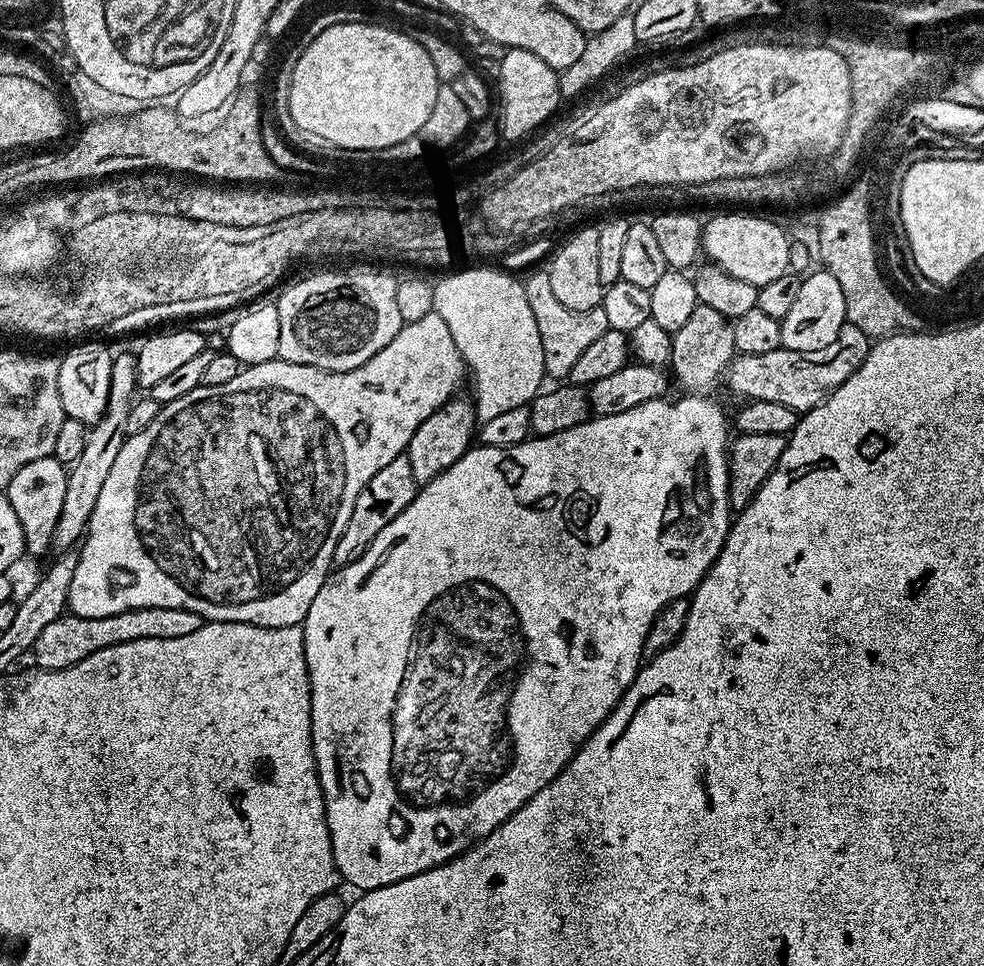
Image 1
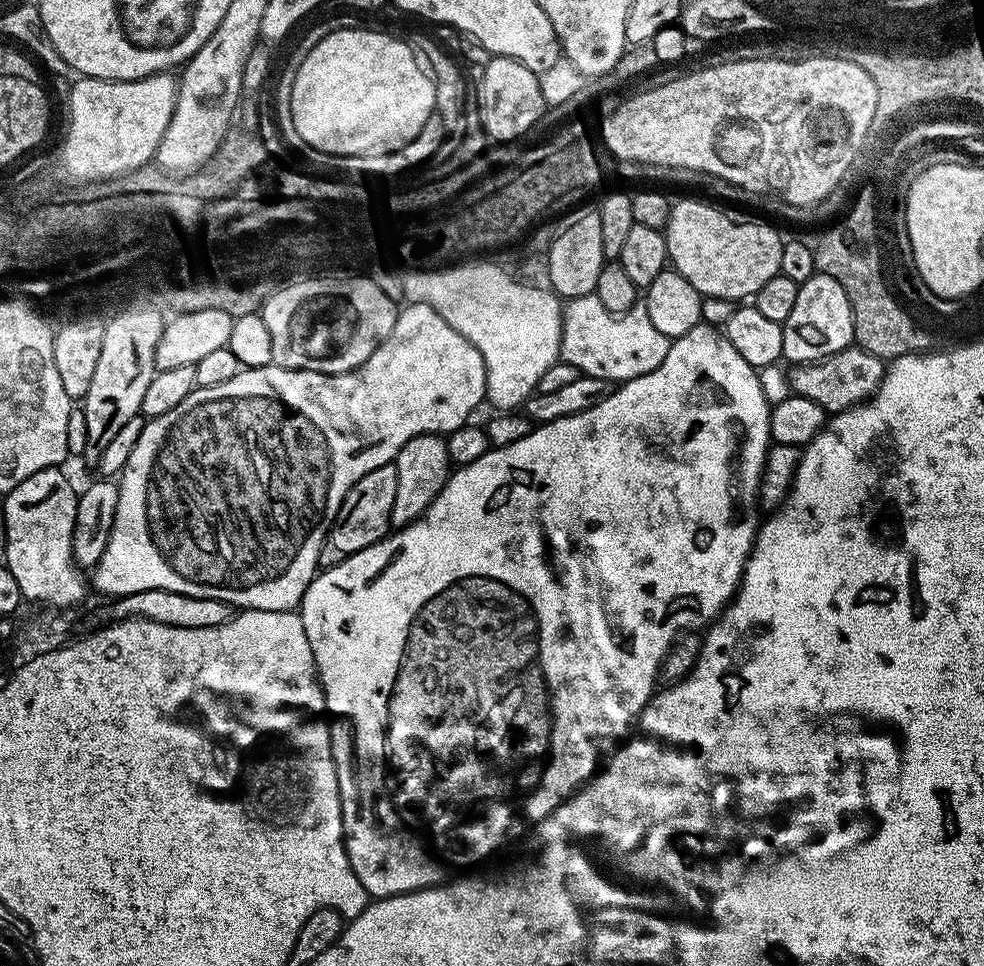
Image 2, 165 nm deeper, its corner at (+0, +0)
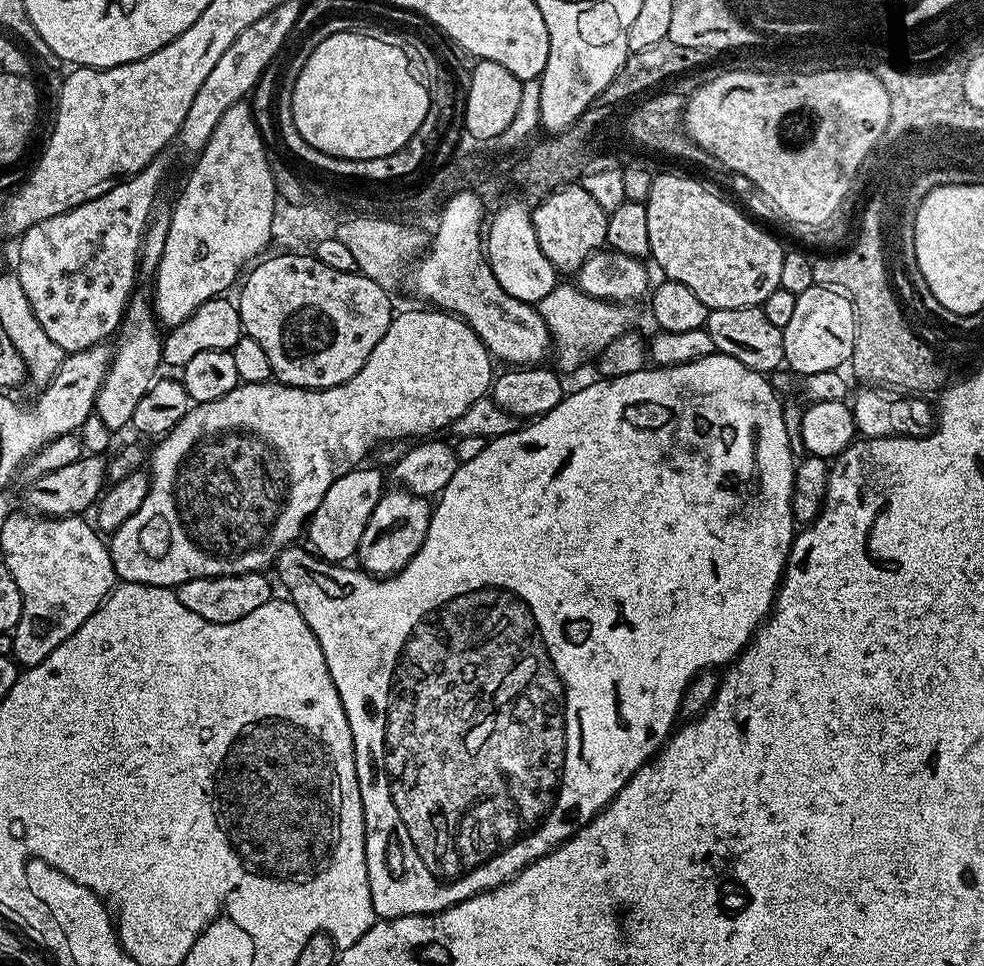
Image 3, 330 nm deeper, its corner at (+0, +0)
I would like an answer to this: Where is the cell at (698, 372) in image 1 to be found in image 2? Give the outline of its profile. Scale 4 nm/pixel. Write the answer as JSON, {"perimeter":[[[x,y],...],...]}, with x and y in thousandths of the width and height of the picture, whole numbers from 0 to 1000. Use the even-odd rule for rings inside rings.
{"perimeter":[[[714,333],[706,335],[700,344],[682,353],[677,373],[667,383],[631,396],[625,404],[619,405],[614,413],[600,420],[600,424],[591,424],[582,431],[567,433],[558,439],[542,442],[541,447],[535,449],[535,453],[526,453],[526,458],[518,458],[518,462],[497,463],[496,467],[490,470],[490,474],[464,483],[456,492],[453,503],[447,508],[445,516],[441,516],[439,523],[432,528],[426,538],[413,543],[412,547],[399,550],[389,559],[364,569],[358,576],[351,576],[348,582],[322,591],[307,619],[303,633],[307,640],[307,648],[311,648],[311,660],[319,677],[321,699],[325,702],[325,711],[329,713],[331,737],[335,742],[337,780],[348,830],[350,879],[356,888],[356,896],[360,905],[364,905],[364,913],[368,913],[375,929],[408,928],[411,923],[428,923],[431,919],[444,918],[452,914],[460,905],[476,901],[471,901],[471,899],[476,899],[479,894],[494,889],[499,882],[506,881],[515,872],[516,865],[530,864],[532,866],[538,860],[539,854],[544,855],[556,845],[561,844],[561,840],[568,832],[574,832],[591,812],[597,812],[606,802],[615,780],[643,757],[644,751],[654,737],[654,732],[668,715],[667,704],[669,708],[671,690],[688,660],[718,651],[740,628],[744,618],[748,616],[749,609],[752,608],[752,599],[756,597],[760,575],[764,571],[764,562],[768,559],[769,550],[774,541],[774,534],[770,529],[772,496],[785,450],[783,449],[783,414],[776,411],[776,402],[768,389],[771,389],[769,382],[764,381],[762,375],[758,375],[758,371],[754,371],[754,366],[746,362],[746,358],[742,358],[740,349],[731,339]]]}

